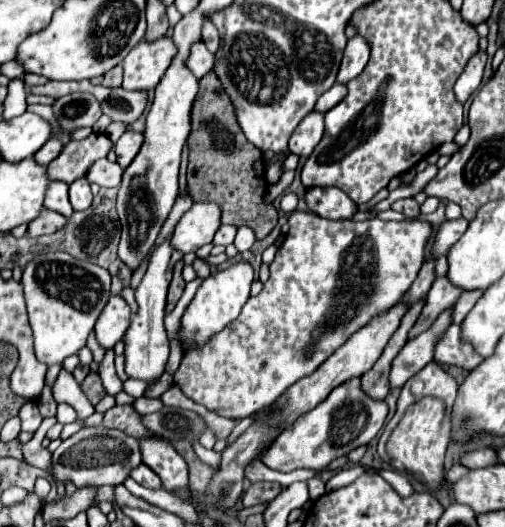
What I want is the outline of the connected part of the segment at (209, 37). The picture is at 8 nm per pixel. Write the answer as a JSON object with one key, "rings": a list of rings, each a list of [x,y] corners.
{"rings":[[[205,22],[203,24],[203,42],[205,42],[205,46],[215,54],[217,52],[217,48],[219,48],[219,32],[217,32],[217,28],[211,24],[211,22]]]}

